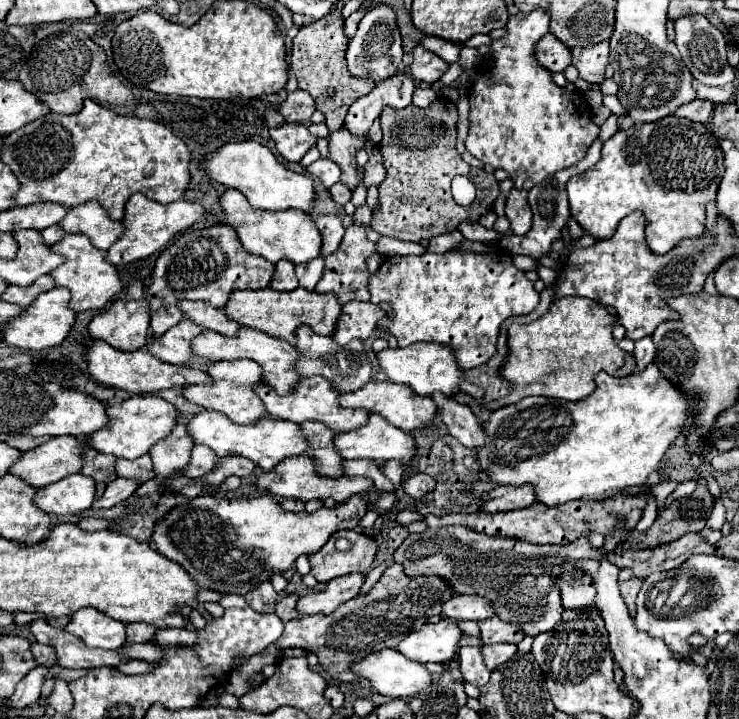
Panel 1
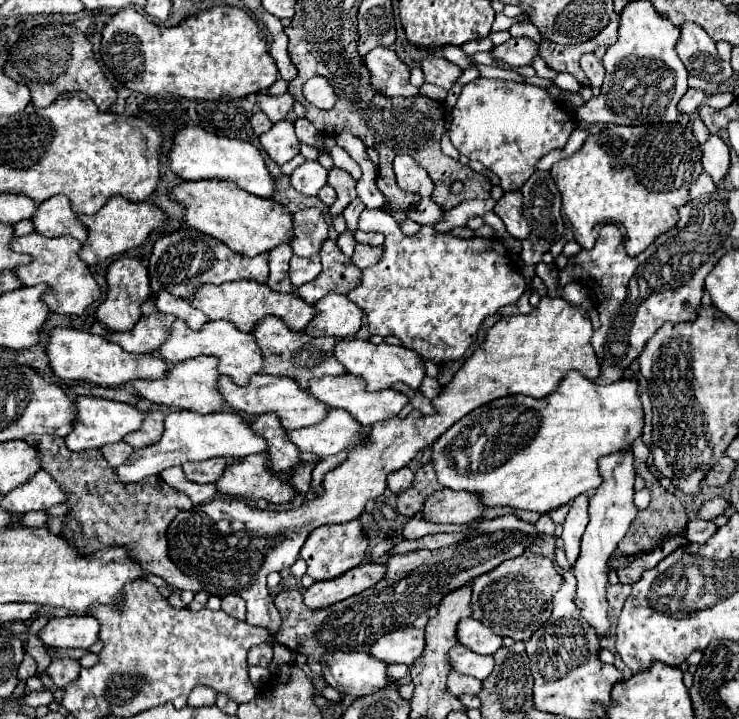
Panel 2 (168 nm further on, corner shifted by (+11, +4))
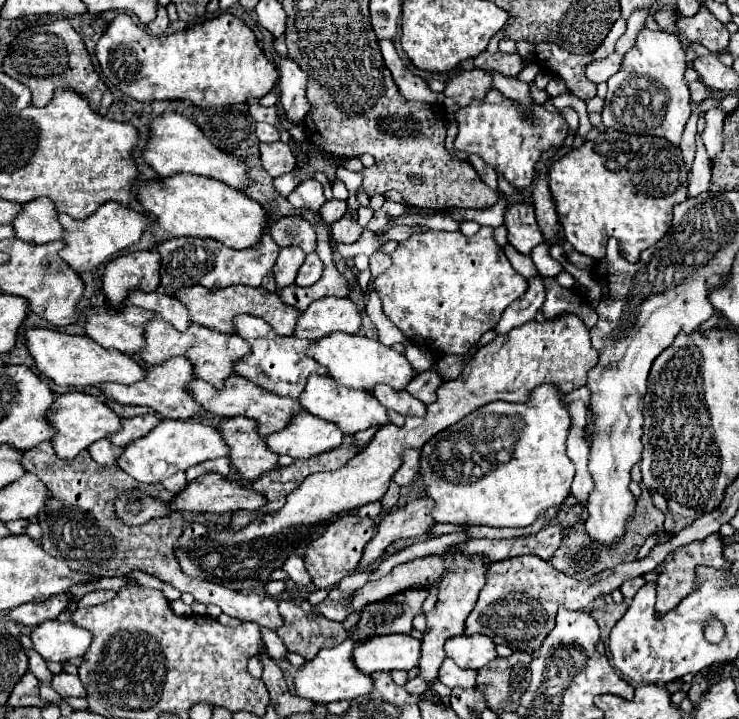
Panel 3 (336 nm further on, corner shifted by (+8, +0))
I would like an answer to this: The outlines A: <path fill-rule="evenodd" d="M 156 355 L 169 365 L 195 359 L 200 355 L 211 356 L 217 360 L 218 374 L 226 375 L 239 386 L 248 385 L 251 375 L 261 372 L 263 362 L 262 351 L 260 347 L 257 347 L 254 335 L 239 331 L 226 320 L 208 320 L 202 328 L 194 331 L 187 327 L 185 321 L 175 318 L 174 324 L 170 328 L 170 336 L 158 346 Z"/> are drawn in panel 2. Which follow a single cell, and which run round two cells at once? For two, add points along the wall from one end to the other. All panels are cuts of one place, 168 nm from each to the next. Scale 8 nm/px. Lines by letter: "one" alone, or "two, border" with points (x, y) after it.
A: one

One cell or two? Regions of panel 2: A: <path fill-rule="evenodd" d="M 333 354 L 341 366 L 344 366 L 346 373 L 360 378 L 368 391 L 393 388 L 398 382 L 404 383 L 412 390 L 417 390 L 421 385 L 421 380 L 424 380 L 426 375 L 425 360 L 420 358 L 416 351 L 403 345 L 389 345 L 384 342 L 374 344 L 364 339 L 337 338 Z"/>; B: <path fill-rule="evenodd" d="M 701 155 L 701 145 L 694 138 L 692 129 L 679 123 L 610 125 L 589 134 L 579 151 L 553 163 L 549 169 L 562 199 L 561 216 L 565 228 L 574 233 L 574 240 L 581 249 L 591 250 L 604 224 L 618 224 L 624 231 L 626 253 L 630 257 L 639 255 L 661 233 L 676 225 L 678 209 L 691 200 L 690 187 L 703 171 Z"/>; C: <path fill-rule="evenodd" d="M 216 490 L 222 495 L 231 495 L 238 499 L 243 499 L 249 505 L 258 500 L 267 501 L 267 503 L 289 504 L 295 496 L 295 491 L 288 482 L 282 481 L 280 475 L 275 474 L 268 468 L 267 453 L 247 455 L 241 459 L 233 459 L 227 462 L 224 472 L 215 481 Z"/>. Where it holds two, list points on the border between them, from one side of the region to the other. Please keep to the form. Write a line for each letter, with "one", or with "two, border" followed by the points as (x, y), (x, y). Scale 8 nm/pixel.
A: one
B: one
C: one

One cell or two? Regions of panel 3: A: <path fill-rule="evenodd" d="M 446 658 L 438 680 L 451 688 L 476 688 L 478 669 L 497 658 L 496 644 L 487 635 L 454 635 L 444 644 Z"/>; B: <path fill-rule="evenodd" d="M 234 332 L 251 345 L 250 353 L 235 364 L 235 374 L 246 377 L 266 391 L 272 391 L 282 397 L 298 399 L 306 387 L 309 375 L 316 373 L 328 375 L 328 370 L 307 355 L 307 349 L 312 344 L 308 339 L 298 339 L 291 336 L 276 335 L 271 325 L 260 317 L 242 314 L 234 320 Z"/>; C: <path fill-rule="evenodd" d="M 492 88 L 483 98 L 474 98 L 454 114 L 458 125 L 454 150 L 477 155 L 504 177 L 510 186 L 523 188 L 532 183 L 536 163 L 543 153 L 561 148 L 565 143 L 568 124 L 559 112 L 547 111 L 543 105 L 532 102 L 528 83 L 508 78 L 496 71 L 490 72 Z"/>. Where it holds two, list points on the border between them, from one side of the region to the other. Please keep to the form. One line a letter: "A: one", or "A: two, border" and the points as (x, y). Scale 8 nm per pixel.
A: two, border (446, 657), (448, 656), (461, 667), (477, 670)
B: one
C: two, border (492, 88), (497, 89), (522, 106), (532, 102)

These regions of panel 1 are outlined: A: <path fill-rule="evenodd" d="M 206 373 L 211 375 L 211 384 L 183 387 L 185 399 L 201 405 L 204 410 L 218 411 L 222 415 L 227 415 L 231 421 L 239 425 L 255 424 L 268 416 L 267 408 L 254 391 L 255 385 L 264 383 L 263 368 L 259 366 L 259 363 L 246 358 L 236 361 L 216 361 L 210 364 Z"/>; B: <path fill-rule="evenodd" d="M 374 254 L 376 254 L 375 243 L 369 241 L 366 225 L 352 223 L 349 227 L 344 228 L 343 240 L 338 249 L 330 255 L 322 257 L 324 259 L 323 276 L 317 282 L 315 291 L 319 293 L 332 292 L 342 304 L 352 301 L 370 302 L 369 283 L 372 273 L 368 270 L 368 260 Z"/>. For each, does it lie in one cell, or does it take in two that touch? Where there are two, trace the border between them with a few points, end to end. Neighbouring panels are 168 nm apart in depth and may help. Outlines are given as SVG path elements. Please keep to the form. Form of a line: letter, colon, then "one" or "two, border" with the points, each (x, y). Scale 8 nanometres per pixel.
A: one
B: one

